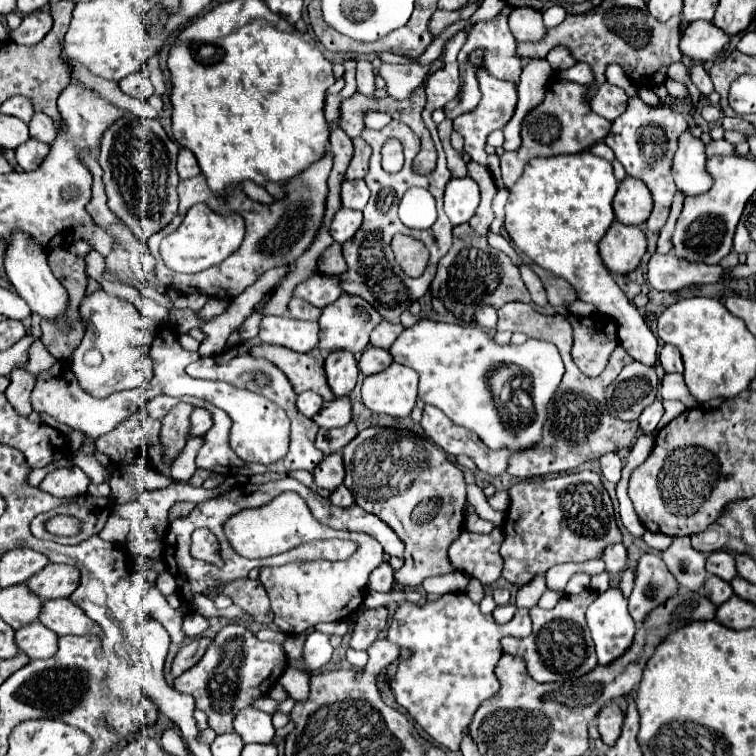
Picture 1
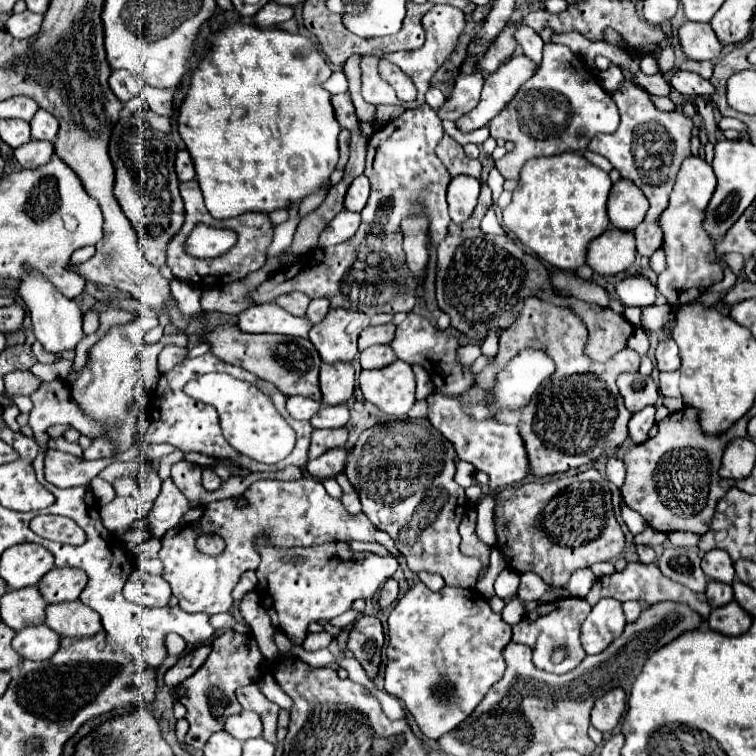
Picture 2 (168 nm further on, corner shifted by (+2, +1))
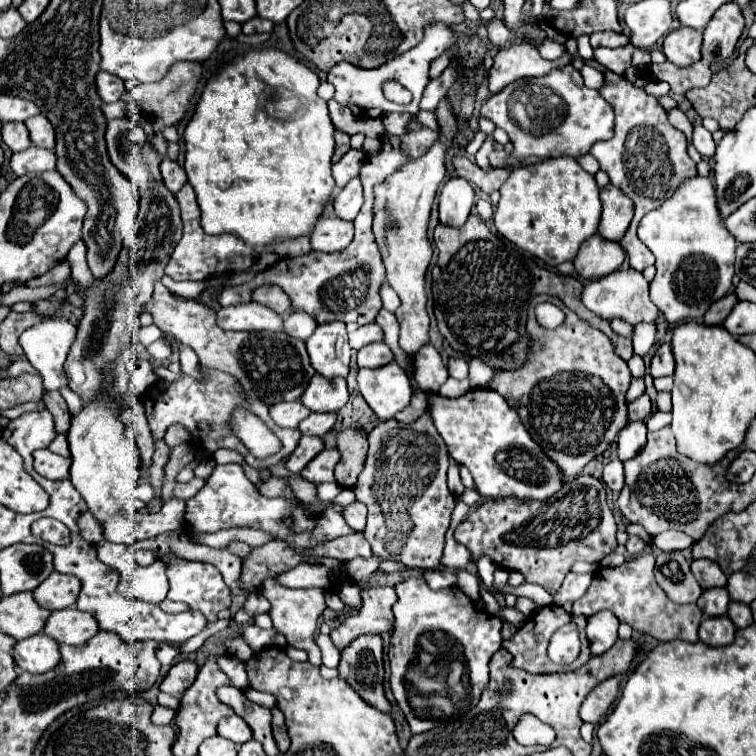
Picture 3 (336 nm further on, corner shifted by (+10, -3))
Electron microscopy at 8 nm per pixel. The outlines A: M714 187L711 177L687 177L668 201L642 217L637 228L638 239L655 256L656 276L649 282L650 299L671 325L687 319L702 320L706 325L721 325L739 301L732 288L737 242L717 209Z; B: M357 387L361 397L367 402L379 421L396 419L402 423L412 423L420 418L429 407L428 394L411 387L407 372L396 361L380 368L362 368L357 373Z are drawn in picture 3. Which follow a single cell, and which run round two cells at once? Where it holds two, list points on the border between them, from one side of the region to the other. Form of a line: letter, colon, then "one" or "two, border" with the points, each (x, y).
A: two, border (732, 289), (714, 301), (707, 308), (702, 319)
B: two, border (414, 390), (407, 405), (395, 418)

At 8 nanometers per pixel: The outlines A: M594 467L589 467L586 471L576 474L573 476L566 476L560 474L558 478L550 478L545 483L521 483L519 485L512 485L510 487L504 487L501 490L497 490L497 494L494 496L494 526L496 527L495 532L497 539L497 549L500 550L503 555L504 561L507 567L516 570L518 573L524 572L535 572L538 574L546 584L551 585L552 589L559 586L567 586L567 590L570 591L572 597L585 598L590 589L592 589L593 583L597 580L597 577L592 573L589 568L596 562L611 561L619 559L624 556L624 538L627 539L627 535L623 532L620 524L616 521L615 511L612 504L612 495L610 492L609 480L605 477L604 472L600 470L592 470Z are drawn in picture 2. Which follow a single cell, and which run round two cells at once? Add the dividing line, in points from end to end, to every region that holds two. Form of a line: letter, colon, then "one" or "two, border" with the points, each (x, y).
A: two, border (588, 567), (576, 569), (568, 578), (567, 585)

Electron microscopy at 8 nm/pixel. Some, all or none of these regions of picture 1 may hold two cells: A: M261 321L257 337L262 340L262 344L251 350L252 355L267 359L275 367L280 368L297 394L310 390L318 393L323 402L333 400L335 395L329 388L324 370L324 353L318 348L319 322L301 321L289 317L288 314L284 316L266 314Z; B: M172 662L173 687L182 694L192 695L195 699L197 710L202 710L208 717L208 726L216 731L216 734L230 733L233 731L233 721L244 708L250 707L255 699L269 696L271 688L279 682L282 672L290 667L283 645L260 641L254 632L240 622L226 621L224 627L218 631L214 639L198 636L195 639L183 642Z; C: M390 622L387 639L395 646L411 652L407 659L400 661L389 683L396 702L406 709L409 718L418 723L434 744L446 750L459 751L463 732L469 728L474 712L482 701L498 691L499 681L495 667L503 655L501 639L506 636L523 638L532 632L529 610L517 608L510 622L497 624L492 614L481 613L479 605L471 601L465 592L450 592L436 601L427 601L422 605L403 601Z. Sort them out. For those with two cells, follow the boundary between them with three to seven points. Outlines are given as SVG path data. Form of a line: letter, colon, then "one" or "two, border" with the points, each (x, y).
A: two, border (262, 343), (266, 342), (285, 346), (301, 353), (317, 348)
B: two, border (211, 640), (199, 661), (175, 677)
C: one

